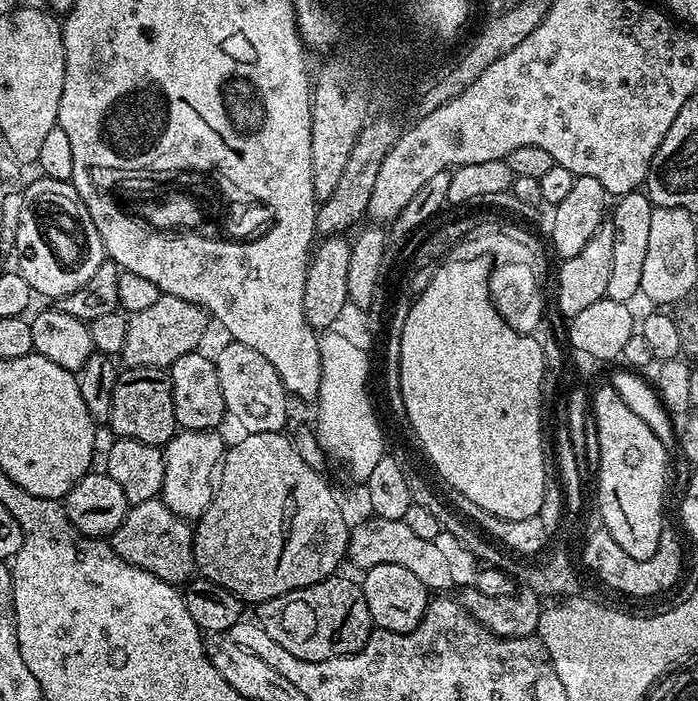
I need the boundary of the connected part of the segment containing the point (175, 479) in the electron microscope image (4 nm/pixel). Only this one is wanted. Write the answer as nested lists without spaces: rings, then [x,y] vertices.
[[[180,430],[163,445],[164,473],[162,474],[162,490],[159,499],[174,514],[184,520],[195,522],[208,509],[214,491],[214,473],[224,459],[226,443],[219,431],[213,430]]]

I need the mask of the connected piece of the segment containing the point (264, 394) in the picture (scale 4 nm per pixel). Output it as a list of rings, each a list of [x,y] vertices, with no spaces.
[[[228,342],[228,345],[225,346],[224,349],[221,350],[220,353],[215,353],[214,359],[216,361],[216,369],[218,370],[218,386],[222,386],[222,398],[224,399],[224,410],[225,413],[229,417],[232,416],[237,420],[238,423],[244,427],[243,431],[245,433],[250,432],[284,432],[286,426],[284,423],[288,420],[288,400],[290,401],[290,394],[284,389],[284,383],[282,382],[282,378],[278,374],[278,370],[274,370],[274,366],[270,364],[266,360],[266,358],[262,358],[262,354],[258,354],[258,350],[250,350],[250,346],[246,346],[245,344],[238,344],[235,342]]]

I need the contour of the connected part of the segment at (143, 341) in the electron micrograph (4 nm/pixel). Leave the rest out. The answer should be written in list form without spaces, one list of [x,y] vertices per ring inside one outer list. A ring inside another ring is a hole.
[[[161,295],[158,302],[147,310],[138,310],[128,316],[126,344],[122,346],[119,359],[130,368],[171,369],[182,354],[190,354],[201,347],[200,339],[210,325],[210,317],[203,308],[182,298]]]

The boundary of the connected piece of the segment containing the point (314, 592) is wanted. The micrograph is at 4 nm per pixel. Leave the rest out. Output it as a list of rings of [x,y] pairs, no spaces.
[[[333,574],[322,582],[314,582],[314,586],[295,588],[278,598],[263,600],[254,608],[256,623],[262,626],[262,630],[266,630],[266,634],[270,634],[270,638],[274,638],[274,642],[279,642],[285,650],[290,650],[294,658],[322,662],[362,651],[364,644],[372,637],[374,631],[370,606],[366,606],[363,587],[357,581],[355,584],[354,581],[340,575]]]

